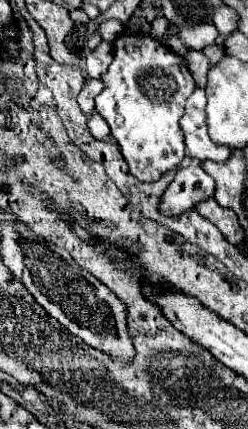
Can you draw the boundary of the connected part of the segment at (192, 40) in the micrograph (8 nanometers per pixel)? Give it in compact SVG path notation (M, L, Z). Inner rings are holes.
M200 22L193 26L180 26L179 36L189 48L205 48L213 44L219 35L213 23Z

